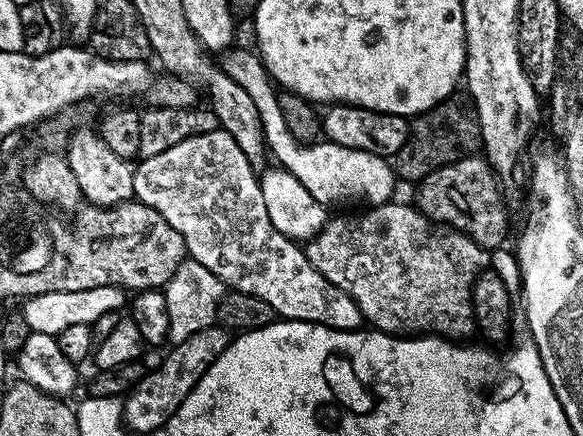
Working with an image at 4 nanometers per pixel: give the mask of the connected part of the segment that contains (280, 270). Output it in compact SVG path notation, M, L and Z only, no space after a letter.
M218 128L209 133L202 133L188 139L182 139L182 143L174 143L174 147L162 151L160 155L143 158L139 163L141 165L137 164L132 170L132 178L134 179L132 192L135 200L141 201L143 205L150 207L154 211L158 211L158 215L162 215L162 219L166 219L166 223L170 223L170 227L174 227L174 231L178 231L178 235L182 235L187 256L193 261L202 263L202 267L206 267L206 271L218 275L218 279L224 282L229 290L237 293L245 293L246 295L254 295L258 299L266 299L266 303L270 303L270 307L274 307L274 311L281 318L290 321L309 321L315 325L325 325L331 329L341 329L342 331L360 329L365 324L365 319L358 307L358 303L354 303L354 299L350 299L350 295L346 295L346 291L334 287L334 283L327 281L309 263L305 250L297 242L293 241L292 238L282 235L278 231L278 227L274 227L274 223L270 223L270 215L266 211L266 203L262 199L257 170L253 169L252 164L246 159L246 155L242 155L242 147L238 147L238 143L234 143L234 139L230 139L230 135L225 129Z

